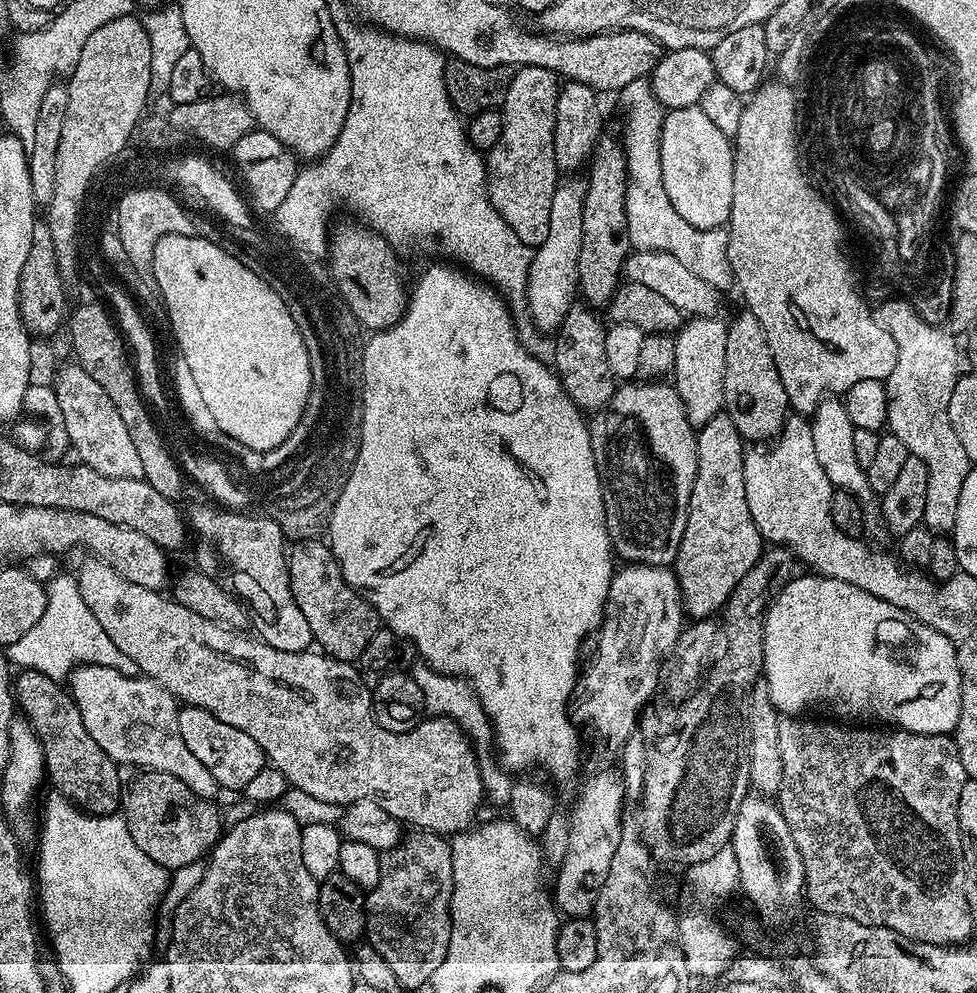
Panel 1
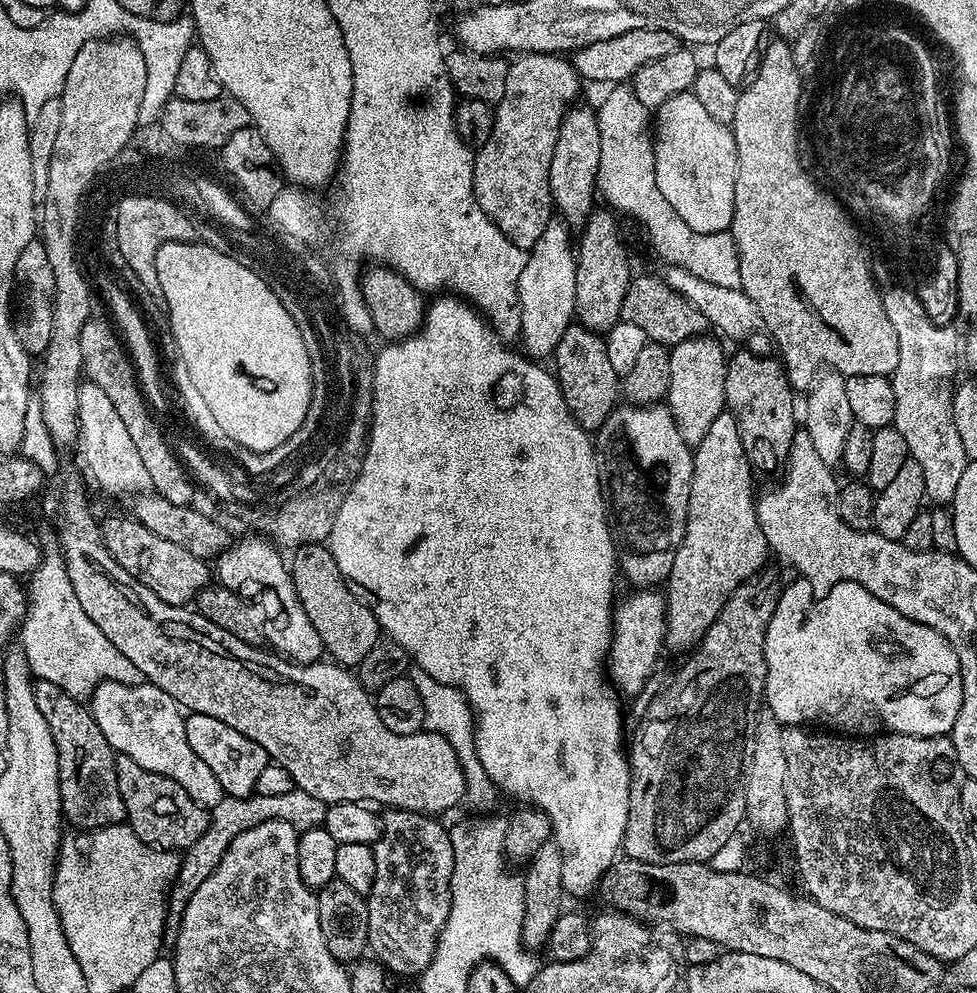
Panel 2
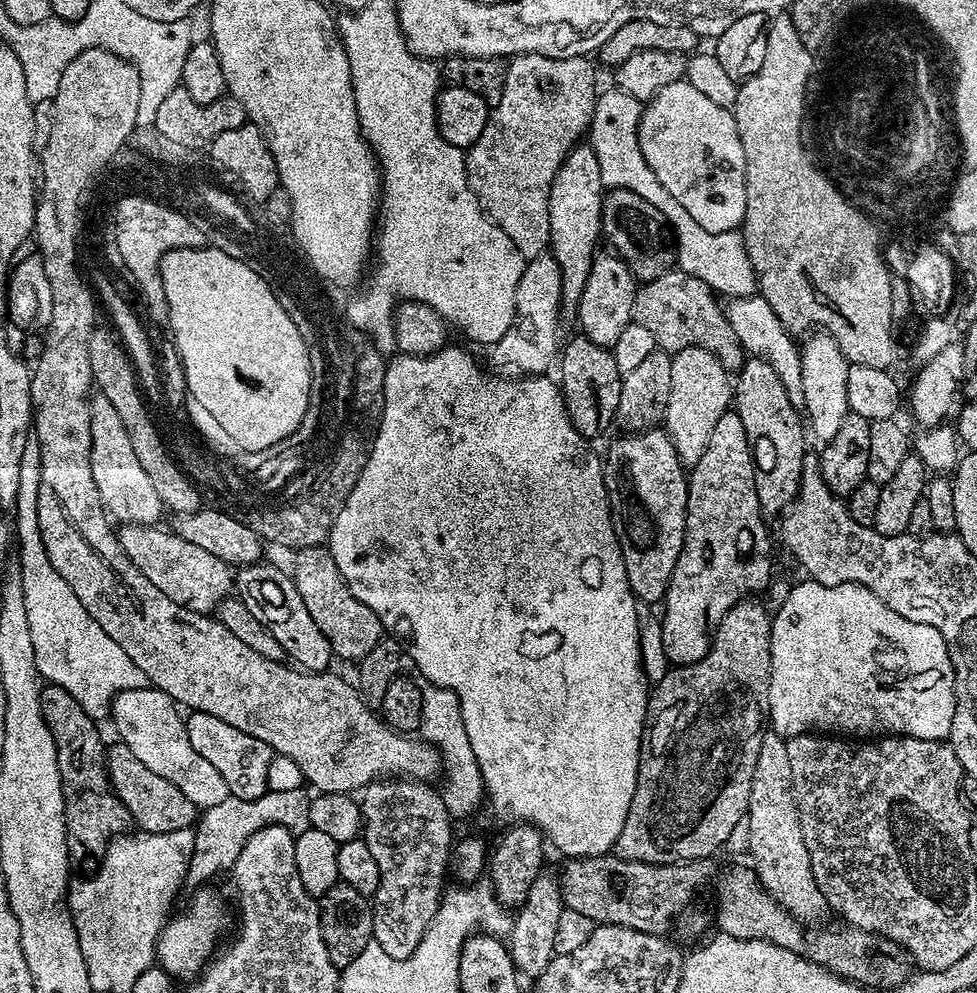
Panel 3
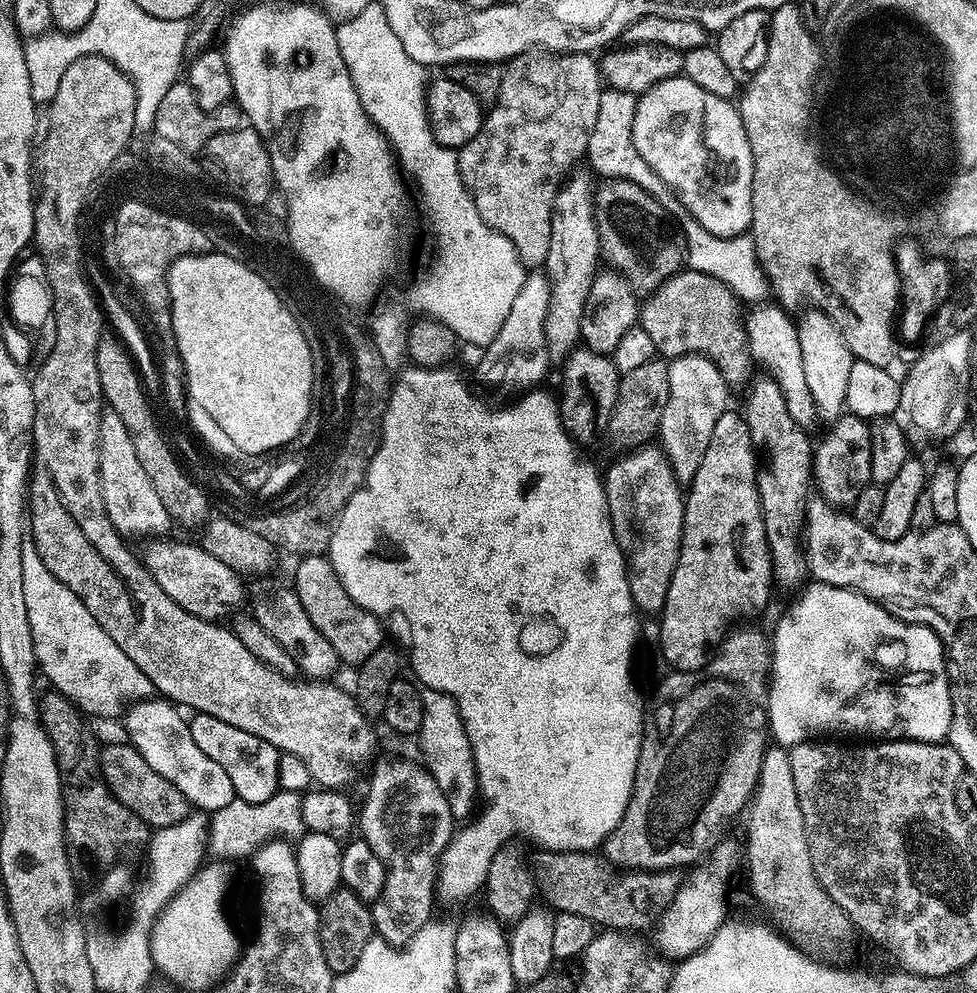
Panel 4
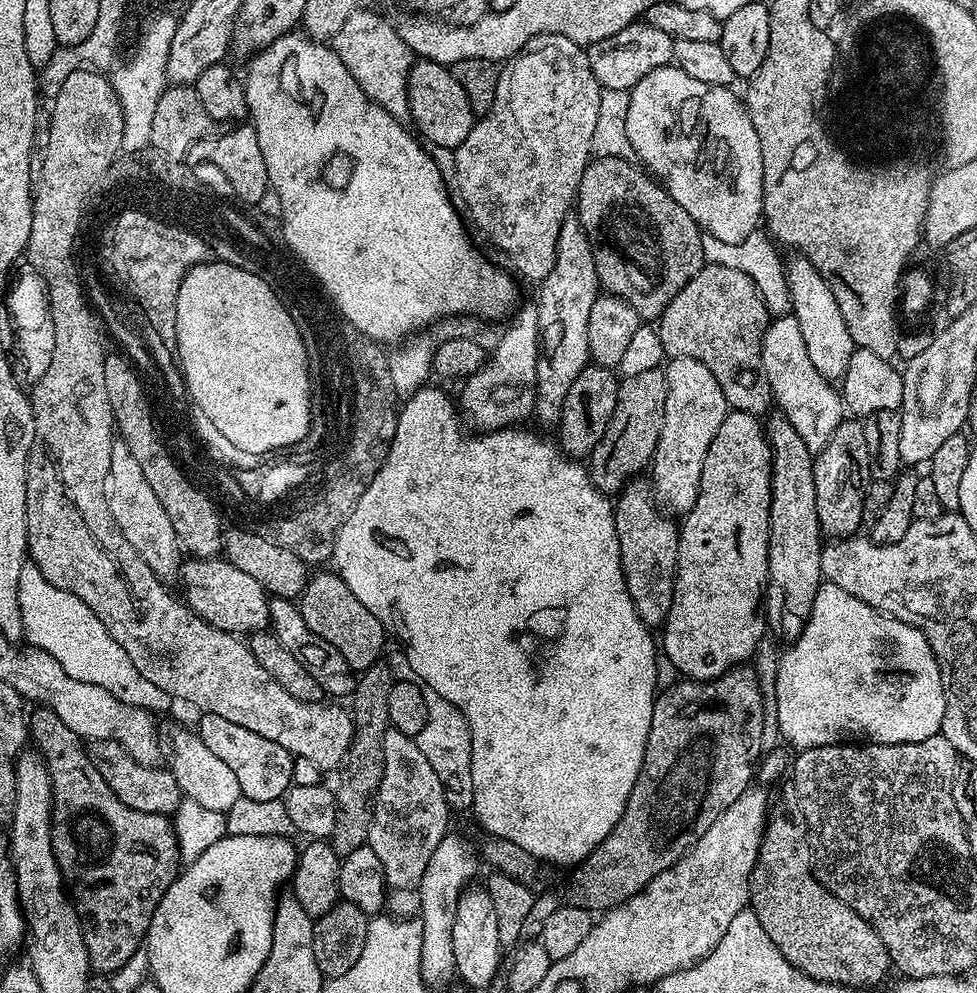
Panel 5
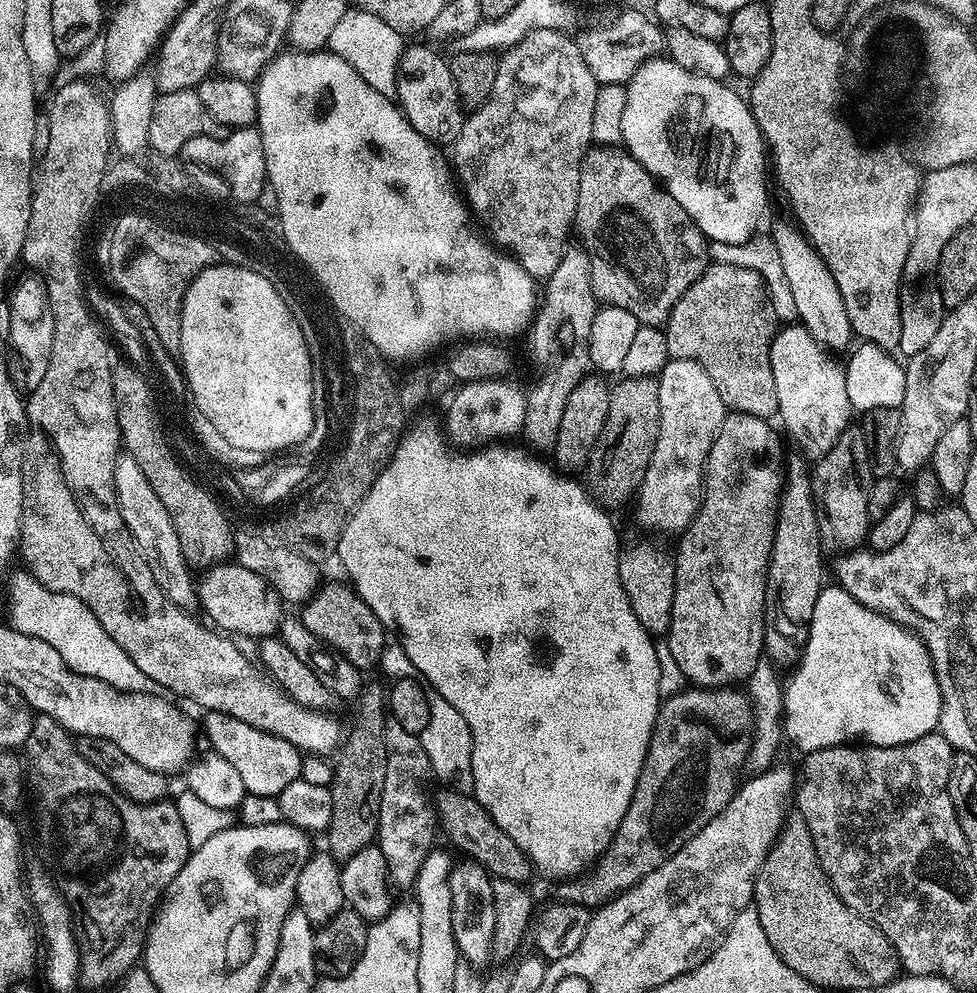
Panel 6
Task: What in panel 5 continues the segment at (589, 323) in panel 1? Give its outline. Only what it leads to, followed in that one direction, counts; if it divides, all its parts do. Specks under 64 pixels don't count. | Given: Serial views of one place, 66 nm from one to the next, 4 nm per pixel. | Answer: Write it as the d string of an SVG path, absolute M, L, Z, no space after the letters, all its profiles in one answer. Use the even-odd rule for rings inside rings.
M589 363L588 367L582 370L582 374L578 374L578 378L574 378L574 382L566 394L566 402L562 402L560 407L558 421L558 429L560 428L558 447L565 456L569 458L591 457L594 446L598 446L598 442L614 414L617 383L618 376L613 369L593 363Z

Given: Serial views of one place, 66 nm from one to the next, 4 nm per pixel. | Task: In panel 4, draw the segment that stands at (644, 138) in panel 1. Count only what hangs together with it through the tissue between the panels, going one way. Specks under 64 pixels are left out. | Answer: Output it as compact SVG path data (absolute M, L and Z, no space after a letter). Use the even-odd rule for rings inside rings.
M605 87L601 91L600 101L598 102L598 119L594 122L594 130L590 130L586 164L593 173L602 174L601 177L621 178L642 186L642 190L650 193L664 208L672 210L678 204L675 192L669 188L666 182L662 182L662 178L658 178L658 174L654 174L654 170L650 170L646 158L642 158L642 154L638 154L638 146L634 146L634 110L636 109L637 99L637 93L627 92L626 90ZM685 215L682 234L686 243L686 264L691 271L710 274L727 284L741 301L749 305L760 306L770 296L770 279L760 263L760 255L756 251L756 242L751 235L743 236L715 236L710 230L696 221L695 218Z

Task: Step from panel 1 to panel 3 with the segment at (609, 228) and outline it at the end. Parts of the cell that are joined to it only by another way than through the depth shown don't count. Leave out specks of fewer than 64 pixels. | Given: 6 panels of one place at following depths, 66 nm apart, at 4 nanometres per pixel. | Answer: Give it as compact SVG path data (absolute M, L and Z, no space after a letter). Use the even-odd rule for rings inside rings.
M611 250L597 251L590 266L590 278L586 278L582 298L574 313L575 319L580 319L579 331L585 338L611 350L622 335L622 330L626 330L626 326L633 323L632 307L637 287L638 281L624 260Z

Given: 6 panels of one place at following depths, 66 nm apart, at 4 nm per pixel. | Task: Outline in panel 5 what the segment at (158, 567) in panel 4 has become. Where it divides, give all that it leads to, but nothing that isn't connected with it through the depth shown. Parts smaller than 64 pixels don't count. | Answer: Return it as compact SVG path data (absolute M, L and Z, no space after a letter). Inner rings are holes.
M188 558L183 561L179 579L184 580L183 599L200 619L213 624L218 630L233 634L251 634L265 631L270 624L270 596L252 576L247 567L234 566L226 558Z

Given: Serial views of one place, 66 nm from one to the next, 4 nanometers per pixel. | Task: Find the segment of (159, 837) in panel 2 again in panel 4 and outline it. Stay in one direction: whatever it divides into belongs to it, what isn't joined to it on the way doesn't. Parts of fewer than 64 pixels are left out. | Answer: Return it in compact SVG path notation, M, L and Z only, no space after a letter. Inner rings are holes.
M123 743L108 744L98 752L100 775L114 798L118 798L122 806L138 814L138 818L142 818L149 829L165 828L182 822L182 818L186 818L190 811L188 799L182 794L182 790L178 790L174 782L158 774L158 770L152 769L150 762L146 762L146 758L142 758L142 754L138 754L131 743Z

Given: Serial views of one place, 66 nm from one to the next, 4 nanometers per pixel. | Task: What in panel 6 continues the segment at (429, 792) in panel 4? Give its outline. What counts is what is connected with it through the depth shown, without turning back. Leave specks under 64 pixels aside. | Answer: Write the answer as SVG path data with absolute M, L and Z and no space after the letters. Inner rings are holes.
M389 715L384 722L384 743L388 745L388 761L386 762L386 782L382 786L382 802L378 814L378 847L382 854L386 854L388 872L391 881L402 887L411 889L418 878L418 870L422 862L433 851L432 843L438 836L438 812L433 801L424 797L424 788L420 785L420 779L424 772L429 771L426 750L422 750L422 742L419 736L410 734L410 730L404 729L398 718Z

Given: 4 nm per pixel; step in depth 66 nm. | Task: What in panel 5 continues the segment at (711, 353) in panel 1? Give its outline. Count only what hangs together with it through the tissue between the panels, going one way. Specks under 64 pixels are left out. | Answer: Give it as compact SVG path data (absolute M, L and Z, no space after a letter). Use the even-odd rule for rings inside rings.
M694 358L669 359L664 381L668 393L664 398L662 434L650 465L650 488L669 513L686 514L698 498L706 450L710 450L710 442L714 442L714 434L718 434L718 426L722 426L730 409L714 374Z

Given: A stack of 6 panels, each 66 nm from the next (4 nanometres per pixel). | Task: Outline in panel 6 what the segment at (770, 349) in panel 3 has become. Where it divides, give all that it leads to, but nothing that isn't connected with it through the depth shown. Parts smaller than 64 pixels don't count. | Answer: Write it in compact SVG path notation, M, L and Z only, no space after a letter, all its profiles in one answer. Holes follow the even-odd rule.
M784 326L777 331L775 339L772 340L770 362L774 370L774 384L776 386L776 397L780 407L779 419L784 419L783 431L796 439L796 444L805 452L805 457L819 458L825 456L838 442L840 435L850 427L851 416L854 409L848 391L846 390L846 374L841 361L836 361L831 351L819 341L814 339L802 326Z

